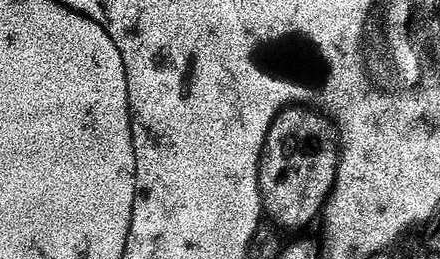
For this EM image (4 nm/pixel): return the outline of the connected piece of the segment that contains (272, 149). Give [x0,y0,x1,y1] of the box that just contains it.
[259,105,341,231]

